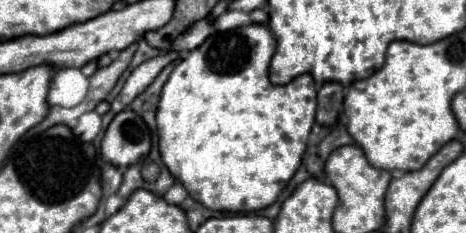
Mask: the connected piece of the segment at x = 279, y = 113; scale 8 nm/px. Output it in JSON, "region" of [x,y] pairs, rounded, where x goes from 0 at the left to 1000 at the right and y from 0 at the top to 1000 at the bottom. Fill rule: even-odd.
{"region":[[[539,103],[539,112],[521,112],[509,120],[500,137],[479,137],[479,146],[457,146],[448,155],[427,206],[410,215],[406,240],[397,258],[388,258],[376,300],[367,309],[358,361],[350,369],[345,395],[345,429],[341,429],[341,464],[337,464],[337,541],[341,541],[341,644],[345,644],[345,678],[354,695],[354,712],[363,721],[363,738],[397,798],[397,815],[406,824],[406,841],[423,867],[431,867],[440,893],[448,901],[466,901],[466,910],[547,910],[547,901],[564,901],[573,884],[582,884],[599,824],[616,798],[616,755],[629,755],[646,704],[655,627],[659,627],[659,592],[667,567],[667,541],[676,524],[676,464],[680,464],[680,386],[676,386],[676,352],[667,335],[667,318],[650,318],[637,326],[629,352],[612,361],[612,369],[590,369],[577,352],[577,266],[590,232],[590,163],[582,146],[582,129],[564,103]]]}

